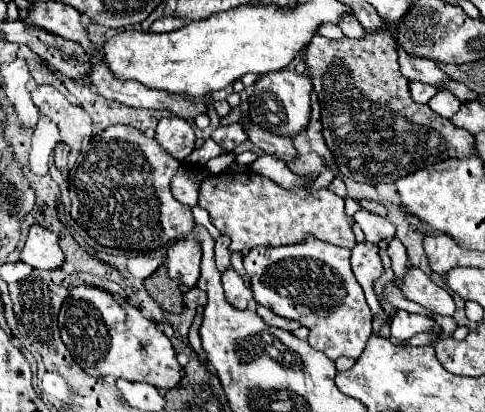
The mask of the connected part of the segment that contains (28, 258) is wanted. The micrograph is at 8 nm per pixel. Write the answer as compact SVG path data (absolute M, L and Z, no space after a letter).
M33 224L29 228L29 234L27 234L27 240L19 258L21 262L33 268L41 268L41 270L55 270L65 260L59 248L57 236L39 224Z

